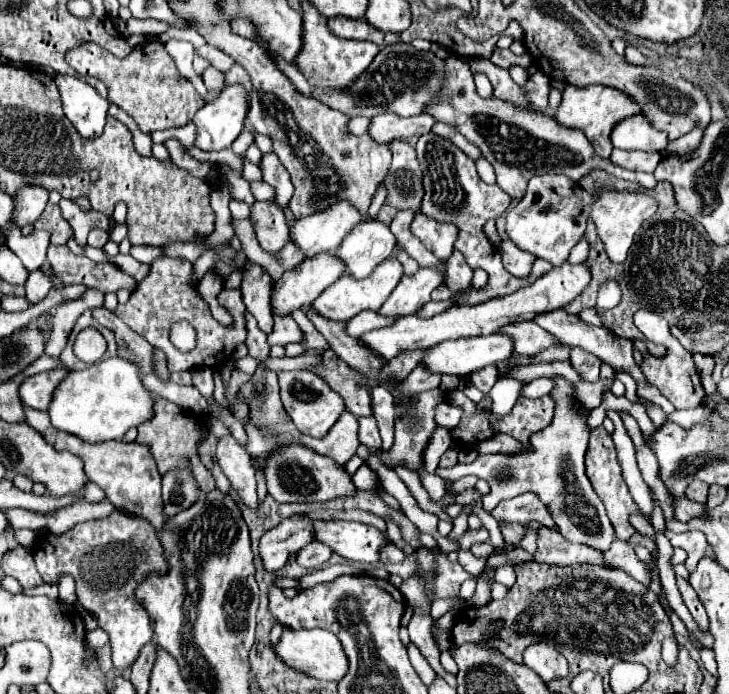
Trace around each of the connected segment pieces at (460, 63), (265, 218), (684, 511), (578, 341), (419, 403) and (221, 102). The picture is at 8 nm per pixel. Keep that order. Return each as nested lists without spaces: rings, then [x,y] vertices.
[[[449,55],[445,59],[445,65],[447,65],[445,87],[441,91],[441,99],[433,103],[433,107],[429,107],[427,113],[433,115],[437,121],[453,125],[461,135],[465,135],[467,141],[471,141],[473,145],[481,149],[481,155],[495,169],[497,185],[509,197],[521,199],[525,195],[527,181],[535,175],[545,175],[545,173],[563,173],[575,183],[579,183],[591,171],[603,169],[609,175],[627,179],[645,189],[653,189],[657,185],[657,179],[651,173],[627,171],[611,163],[611,159],[603,159],[595,155],[589,139],[581,135],[581,131],[569,129],[545,113],[531,113],[531,111],[517,107],[511,101],[503,101],[497,97],[483,99],[475,91],[473,73],[465,59],[457,55]]]
[[[255,203],[251,207],[251,217],[257,231],[257,241],[263,251],[277,255],[289,241],[289,229],[285,223],[285,213],[277,203]]]
[[[687,497],[675,499],[675,519],[689,523],[689,519],[693,519],[695,515],[701,517],[707,511],[707,505],[701,505],[697,501],[689,501]]]
[[[565,309],[551,311],[549,315],[537,315],[535,323],[539,327],[543,327],[545,331],[553,333],[561,343],[565,343],[569,347],[581,347],[581,349],[593,353],[595,357],[599,357],[603,363],[609,363],[613,369],[625,369],[625,371],[629,371],[635,381],[645,381],[645,377],[641,375],[639,365],[635,365],[635,361],[633,361],[633,345],[631,345],[629,339],[621,339],[615,333],[611,333],[609,329],[605,329],[605,327],[593,327],[593,325],[581,321],[579,315],[567,313]]]
[[[433,389],[433,391],[423,391],[423,393],[413,393],[413,395],[405,395],[403,399],[399,399],[395,403],[395,423],[397,423],[397,433],[395,433],[395,445],[388,451],[380,449],[377,453],[378,457],[384,461],[384,465],[389,469],[395,469],[395,467],[405,467],[413,473],[419,475],[419,481],[421,485],[427,489],[429,493],[429,499],[439,503],[445,495],[445,485],[443,485],[443,479],[435,473],[427,473],[425,469],[425,463],[423,463],[423,451],[433,435],[433,429],[437,427],[435,419],[433,419],[433,413],[435,413],[435,407],[437,403],[443,401],[443,391],[441,389]]]
[[[241,83],[227,85],[219,97],[201,107],[193,121],[197,125],[197,147],[203,151],[219,151],[229,147],[243,129],[249,111],[247,91]]]

